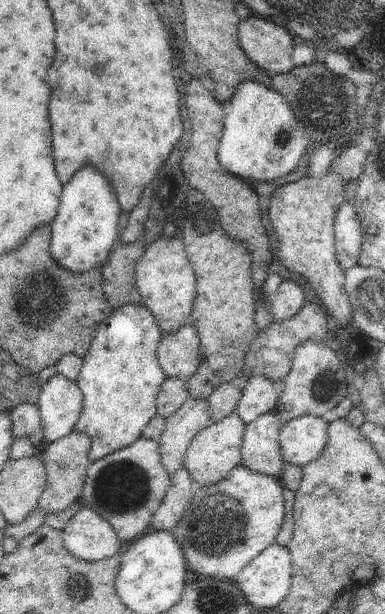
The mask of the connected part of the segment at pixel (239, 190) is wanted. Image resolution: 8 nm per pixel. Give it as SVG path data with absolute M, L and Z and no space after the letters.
M195 76L187 84L185 108L189 110L190 123L193 129L188 149L183 155L183 176L191 188L200 190L211 202L218 214L219 224L232 238L248 246L252 256L252 277L254 280L254 296L260 297L260 288L264 285L270 272L274 251L267 235L268 229L263 227L261 220L261 202L255 192L255 185L240 176L223 170L218 161L218 146L224 131L226 108L215 97L212 88L205 80Z

